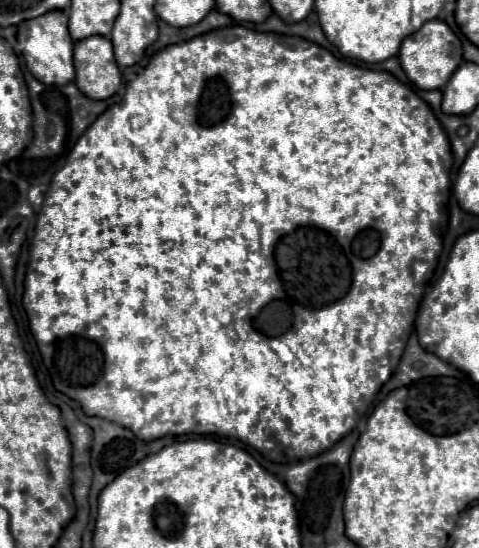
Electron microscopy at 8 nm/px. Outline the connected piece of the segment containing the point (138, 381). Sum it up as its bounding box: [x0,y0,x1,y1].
[23,26,452,462]

